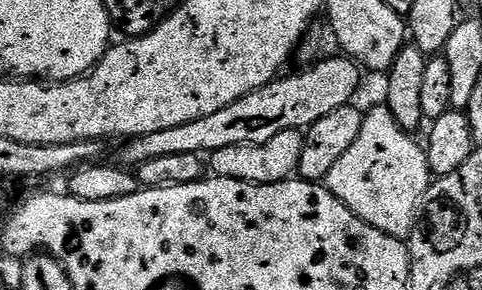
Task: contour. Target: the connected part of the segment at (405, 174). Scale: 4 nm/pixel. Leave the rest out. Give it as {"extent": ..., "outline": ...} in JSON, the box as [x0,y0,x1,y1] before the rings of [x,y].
{"extent":[325,103,433,239],"outline":[[[386,103],[375,105],[366,110],[361,127],[361,135],[357,135],[357,143],[333,163],[333,171],[325,178],[325,184],[331,194],[345,207],[349,207],[362,221],[369,222],[375,229],[381,230],[385,235],[400,239],[410,238],[415,229],[415,222],[421,212],[423,196],[427,194],[433,180],[433,174],[427,155],[422,144],[414,141],[415,137],[410,132],[402,129],[394,118],[393,111]]]}

